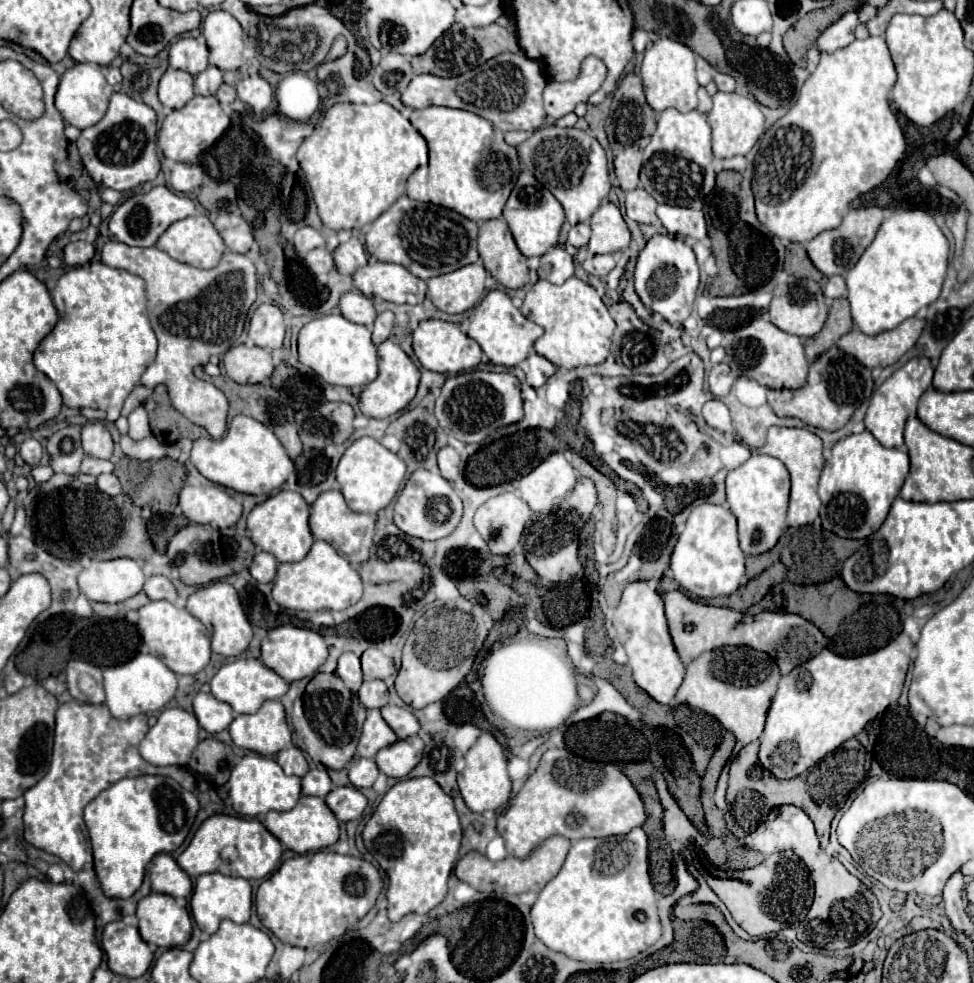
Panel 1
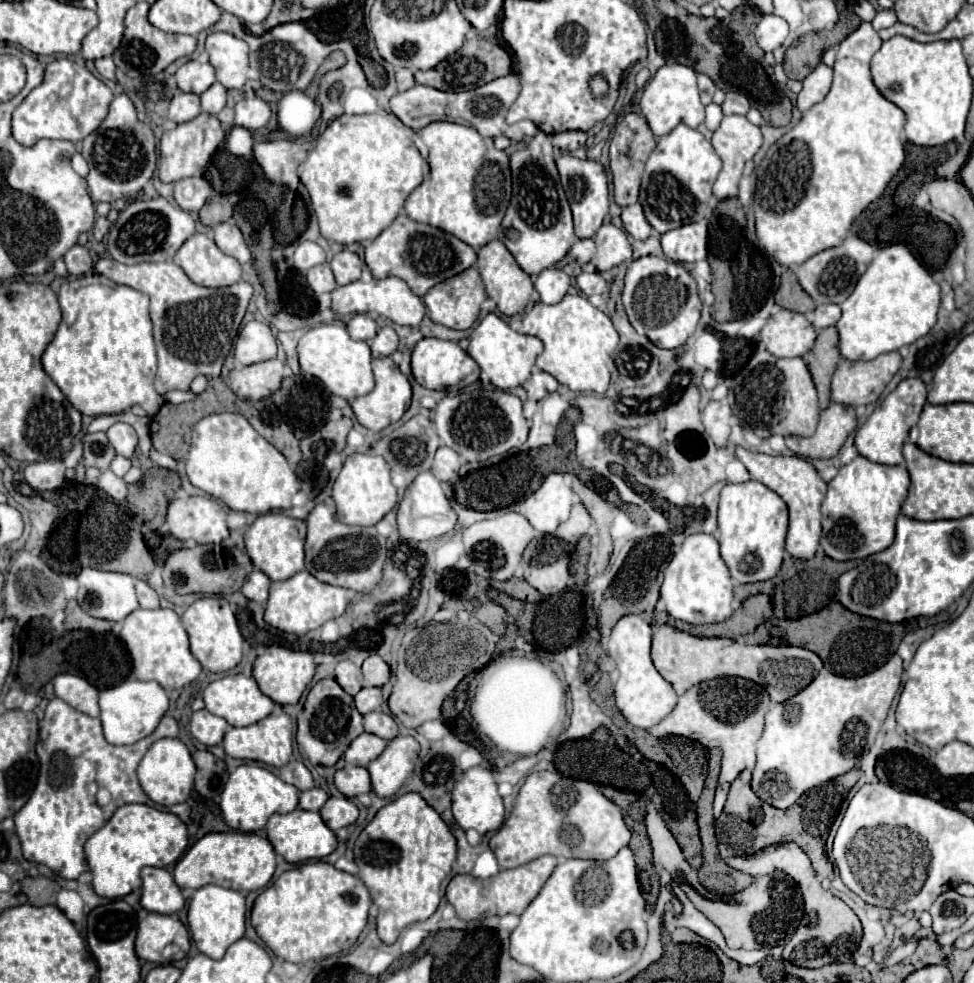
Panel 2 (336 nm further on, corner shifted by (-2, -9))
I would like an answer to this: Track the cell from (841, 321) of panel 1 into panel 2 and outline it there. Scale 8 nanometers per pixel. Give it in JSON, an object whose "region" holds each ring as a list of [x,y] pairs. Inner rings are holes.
{"region":[[[836,328],[820,330],[812,352],[804,360],[808,364],[814,386],[818,390],[820,408],[824,410],[830,404],[830,380],[832,380],[832,374],[834,374],[838,362],[840,362]]]}

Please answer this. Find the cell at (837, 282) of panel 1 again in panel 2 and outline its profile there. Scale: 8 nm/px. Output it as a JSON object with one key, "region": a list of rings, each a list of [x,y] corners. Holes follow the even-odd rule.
{"region":[[[820,304],[810,314],[810,322],[816,330],[834,326],[838,322],[838,318],[840,318],[840,306],[836,306],[836,304]]]}

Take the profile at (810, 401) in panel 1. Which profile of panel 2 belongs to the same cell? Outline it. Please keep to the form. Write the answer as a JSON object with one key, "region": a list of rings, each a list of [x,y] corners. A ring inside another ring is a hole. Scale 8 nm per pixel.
{"region":[[[830,404],[820,412],[816,434],[810,438],[786,438],[786,446],[800,458],[834,458],[848,434],[856,430],[856,412],[850,406]]]}

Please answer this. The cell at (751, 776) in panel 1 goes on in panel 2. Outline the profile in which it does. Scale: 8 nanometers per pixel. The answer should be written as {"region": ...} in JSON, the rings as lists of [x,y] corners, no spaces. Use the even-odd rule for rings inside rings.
{"region":[[[744,770],[730,786],[730,792],[728,792],[728,800],[726,800],[726,806],[724,806],[724,812],[720,814],[720,818],[716,820],[716,838],[718,838],[718,852],[722,858],[730,858],[730,856],[750,856],[766,846],[772,846],[772,844],[782,844],[782,842],[796,842],[806,854],[808,858],[812,860],[812,866],[816,870],[816,874],[820,878],[828,878],[832,880],[834,878],[834,872],[832,872],[832,864],[828,862],[828,856],[824,852],[824,842],[828,838],[828,830],[830,830],[830,824],[832,824],[832,818],[828,812],[828,800],[826,802],[818,802],[816,798],[812,798],[814,802],[814,812],[810,810],[810,818],[806,820],[804,818],[804,808],[800,804],[794,804],[792,808],[788,810],[778,810],[766,802],[762,802],[750,788],[750,770]]]}

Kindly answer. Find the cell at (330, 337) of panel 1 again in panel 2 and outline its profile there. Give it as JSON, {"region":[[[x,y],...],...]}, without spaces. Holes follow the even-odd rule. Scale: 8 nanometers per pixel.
{"region":[[[326,324],[308,330],[298,342],[298,356],[300,356],[300,368],[318,378],[336,396],[354,400],[358,396],[368,394],[374,388],[370,346],[366,342],[352,340],[342,324]]]}

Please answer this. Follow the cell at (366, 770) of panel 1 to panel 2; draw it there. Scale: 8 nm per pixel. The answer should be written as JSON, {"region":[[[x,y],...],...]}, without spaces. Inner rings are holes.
{"region":[[[344,766],[334,774],[334,786],[348,798],[370,792],[370,774],[360,766]]]}

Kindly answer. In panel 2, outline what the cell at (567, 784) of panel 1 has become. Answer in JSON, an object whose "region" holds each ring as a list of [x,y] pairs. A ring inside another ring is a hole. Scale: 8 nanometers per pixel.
{"region":[[[532,772],[522,784],[516,804],[504,822],[504,826],[490,838],[490,850],[494,852],[502,870],[516,868],[544,854],[562,858],[584,858],[584,860],[610,860],[620,848],[628,846],[630,830],[622,820],[622,812],[592,782],[572,780],[554,772]]]}

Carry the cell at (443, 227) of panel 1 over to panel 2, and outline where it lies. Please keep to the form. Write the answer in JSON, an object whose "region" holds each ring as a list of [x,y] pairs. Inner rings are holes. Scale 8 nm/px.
{"region":[[[400,214],[376,240],[368,242],[364,252],[374,278],[396,276],[404,280],[416,296],[424,296],[432,286],[464,272],[476,262],[474,248],[444,230],[414,222],[406,214]]]}

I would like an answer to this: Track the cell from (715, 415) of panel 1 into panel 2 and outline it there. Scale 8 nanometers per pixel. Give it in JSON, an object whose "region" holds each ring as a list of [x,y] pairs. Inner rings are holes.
{"region":[[[744,448],[736,450],[736,456],[744,462],[750,476],[756,482],[762,482],[766,488],[774,490],[790,510],[790,528],[786,536],[786,552],[794,558],[812,558],[820,542],[820,504],[826,496],[826,482],[818,476],[814,466],[800,456],[768,456],[758,452],[746,452]]]}

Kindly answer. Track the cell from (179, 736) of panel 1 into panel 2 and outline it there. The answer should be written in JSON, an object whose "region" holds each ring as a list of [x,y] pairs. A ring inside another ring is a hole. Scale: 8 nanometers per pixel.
{"region":[[[162,738],[154,742],[138,764],[138,780],[140,780],[142,790],[148,794],[152,802],[162,804],[162,806],[186,802],[192,792],[194,774],[196,774],[196,766],[192,762],[192,756],[188,748],[184,746],[184,742],[178,738]]]}

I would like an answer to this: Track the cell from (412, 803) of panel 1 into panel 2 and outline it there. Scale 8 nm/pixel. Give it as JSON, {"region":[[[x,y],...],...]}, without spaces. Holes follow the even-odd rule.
{"region":[[[404,794],[376,812],[372,822],[360,832],[354,842],[354,862],[358,864],[358,878],[366,884],[372,894],[372,902],[378,906],[376,928],[384,944],[394,944],[398,934],[414,924],[428,920],[440,904],[440,884],[450,874],[452,862],[456,860],[456,840],[444,820],[434,808],[430,808],[420,794]]]}

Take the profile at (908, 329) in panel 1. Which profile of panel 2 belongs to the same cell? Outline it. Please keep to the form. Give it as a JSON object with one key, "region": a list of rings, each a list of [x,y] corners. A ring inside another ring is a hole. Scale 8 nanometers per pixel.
{"region":[[[898,352],[882,354],[870,362],[842,360],[832,378],[832,402],[852,408],[874,404],[900,364],[902,358]]]}

